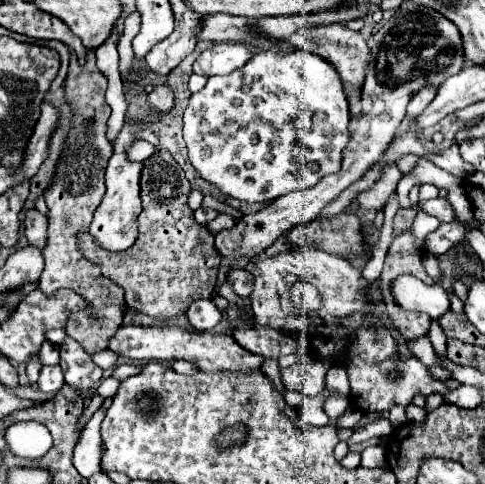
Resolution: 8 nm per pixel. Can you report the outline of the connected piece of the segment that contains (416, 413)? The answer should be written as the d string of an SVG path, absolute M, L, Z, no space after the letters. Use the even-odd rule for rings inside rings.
M408 405L406 407L406 417L408 417L408 421L412 423L412 425L424 425L424 421L426 421L426 409L420 409L420 407L416 407L416 405Z

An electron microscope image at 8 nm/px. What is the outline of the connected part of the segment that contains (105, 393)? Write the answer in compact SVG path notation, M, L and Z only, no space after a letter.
M108 377L108 379L104 379L104 381L100 383L98 393L100 393L102 397L114 397L114 395L116 395L116 391L118 391L118 385L120 385L120 381L118 381L118 379Z

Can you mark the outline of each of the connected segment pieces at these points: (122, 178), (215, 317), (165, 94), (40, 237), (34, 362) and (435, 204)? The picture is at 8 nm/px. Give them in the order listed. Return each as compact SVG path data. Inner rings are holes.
M126 123L124 129L120 131L116 147L114 147L114 155L110 157L108 167L106 167L106 193L104 193L102 203L94 211L94 221L90 225L90 235L92 235L94 243L100 249L106 249L110 253L126 251L136 241L136 237L138 237L138 223L136 223L136 219L138 219L140 209L142 209L138 175L140 175L142 163L130 163L126 159L126 147L136 141L136 133L142 131L142 129L144 129L144 125Z
M210 299L194 301L186 315L188 315L188 323L190 323L192 331L210 331L222 319L220 311L214 307L214 303Z
M156 85L152 93L148 93L148 105L154 113L164 115L174 107L174 93L168 85Z
M36 209L28 211L26 213L26 237L28 237L28 243L32 247L38 247L40 251L44 251L46 247L46 229L48 229L48 221L44 215L40 215Z
M36 353L36 355L34 355L30 361L28 361L28 367L26 367L26 373L28 373L30 383L36 383L36 381L38 381L40 369L42 369L42 361L40 361L40 355Z
M442 197L436 199L428 199L422 203L422 211L436 217L438 221L454 221L454 209L450 207L450 203Z

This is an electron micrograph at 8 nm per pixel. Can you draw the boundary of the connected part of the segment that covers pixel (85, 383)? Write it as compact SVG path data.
M72 337L62 339L60 345L60 367L64 371L64 381L70 387L92 387L100 383L102 369L92 361L92 357L82 349Z

